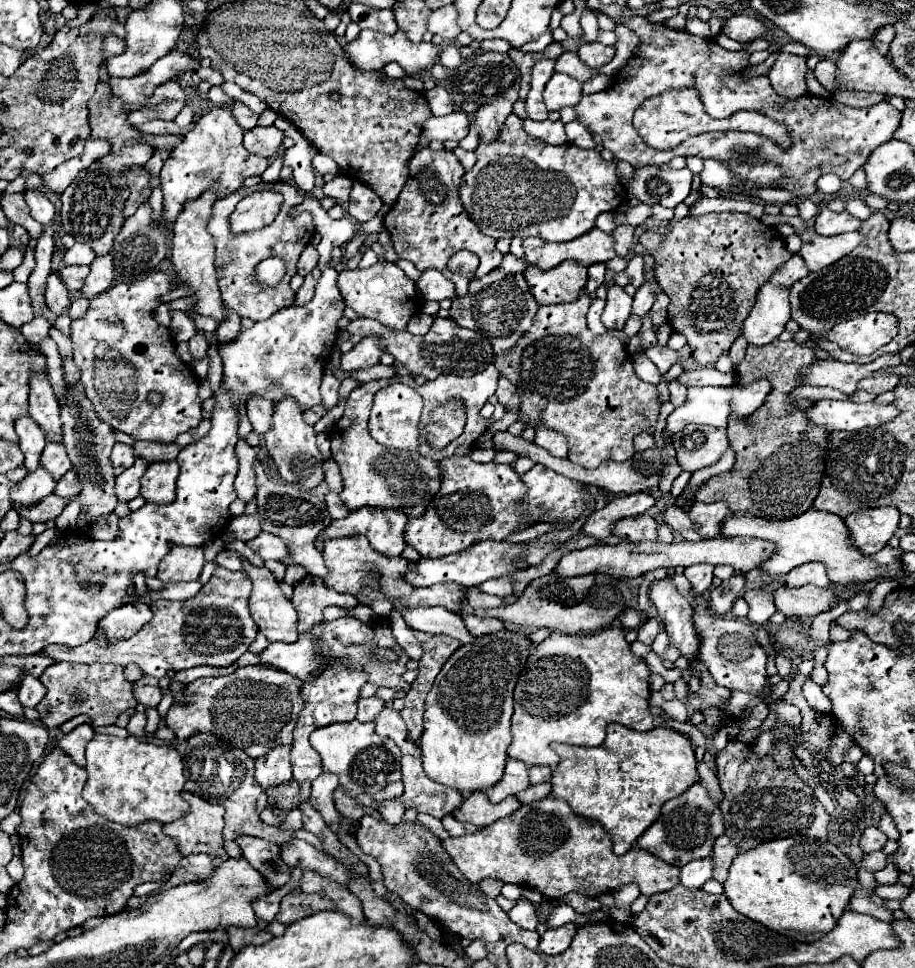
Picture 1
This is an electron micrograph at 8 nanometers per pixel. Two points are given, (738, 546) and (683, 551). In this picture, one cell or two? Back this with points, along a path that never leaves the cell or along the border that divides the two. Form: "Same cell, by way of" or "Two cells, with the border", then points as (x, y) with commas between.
Same cell, by way of (711, 553)

